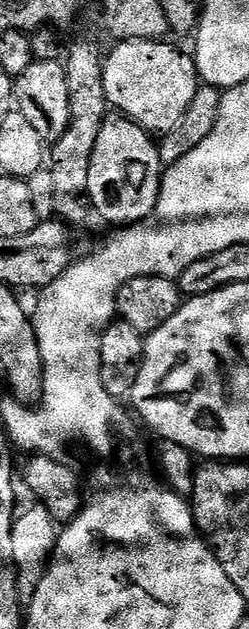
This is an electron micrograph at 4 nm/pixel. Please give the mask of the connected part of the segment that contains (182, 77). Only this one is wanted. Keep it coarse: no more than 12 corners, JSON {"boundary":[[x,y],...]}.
{"boundary":[[126,37],[104,59],[108,101],[164,136],[199,87],[197,59]]}

